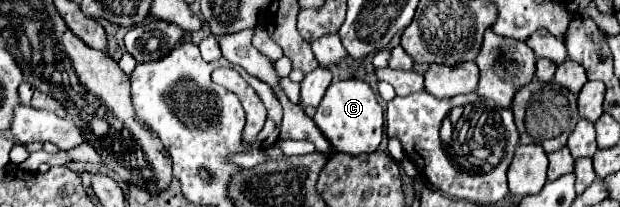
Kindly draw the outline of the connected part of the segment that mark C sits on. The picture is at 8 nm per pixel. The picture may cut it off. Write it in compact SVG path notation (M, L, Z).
M359 79L333 83L321 99L313 121L331 143L335 153L347 153L353 157L361 153L373 153L377 151L383 137L383 109L377 103L373 89Z

